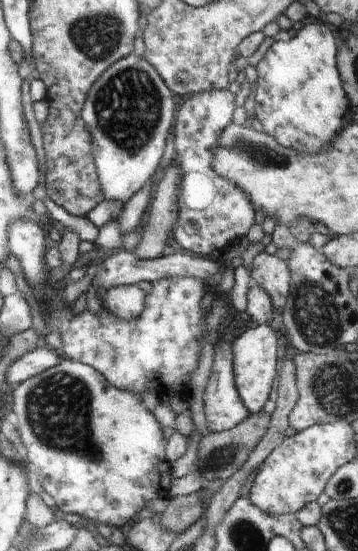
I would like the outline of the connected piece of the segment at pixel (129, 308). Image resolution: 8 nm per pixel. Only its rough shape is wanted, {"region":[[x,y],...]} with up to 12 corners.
{"region":[[120,284],[106,290],[103,305],[130,322],[144,310],[145,292]]}

